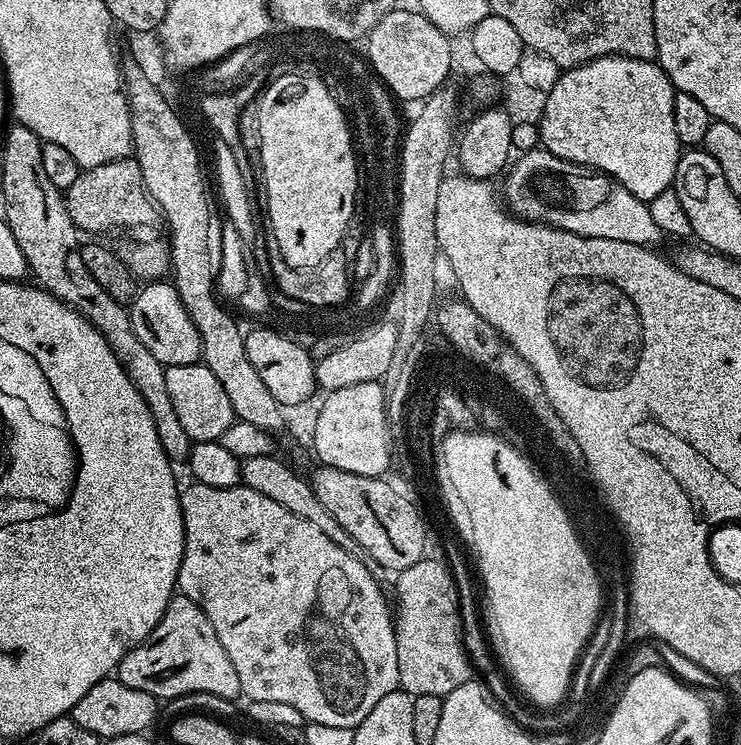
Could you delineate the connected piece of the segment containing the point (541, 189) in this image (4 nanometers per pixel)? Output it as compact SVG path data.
M543 146L534 147L529 152L519 153L511 161L503 180L505 186L508 187L509 205L507 204L507 207L517 217L529 222L549 224L552 228L586 238L614 238L614 242L656 246L656 243L662 240L662 233L657 223L654 222L654 218L650 218L650 210L645 201L634 198L634 194L630 194L612 177L606 176L602 172L586 169L580 164L566 162L562 158L550 154Z

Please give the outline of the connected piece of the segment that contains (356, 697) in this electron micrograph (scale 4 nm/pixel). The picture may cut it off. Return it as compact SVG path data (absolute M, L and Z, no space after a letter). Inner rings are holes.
M197 482L190 483L188 489L179 493L182 514L184 515L184 557L176 579L177 589L204 609L206 618L210 618L210 626L214 626L214 634L218 634L218 642L222 642L222 650L230 654L230 662L234 662L234 670L238 670L240 690L249 701L286 702L294 706L305 721L322 726L338 726L355 729L363 722L366 714L386 698L386 694L400 688L398 674L398 646L396 645L396 626L390 604L384 601L384 592L372 572L359 560L356 552L347 552L338 546L338 542L330 542L322 530L317 530L306 518L298 518L298 514L290 514L286 506L278 506L274 498L266 498L266 494L258 494L258 490L250 490L243 486L230 488L211 488Z

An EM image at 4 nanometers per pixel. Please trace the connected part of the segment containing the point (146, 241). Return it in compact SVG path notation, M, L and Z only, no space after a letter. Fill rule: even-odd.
M134 156L83 169L73 185L64 190L64 204L71 221L83 233L126 233L130 238L126 246L130 250L120 250L120 260L138 282L145 284L157 279L155 250L156 239L162 236L162 217L144 189L142 170Z

